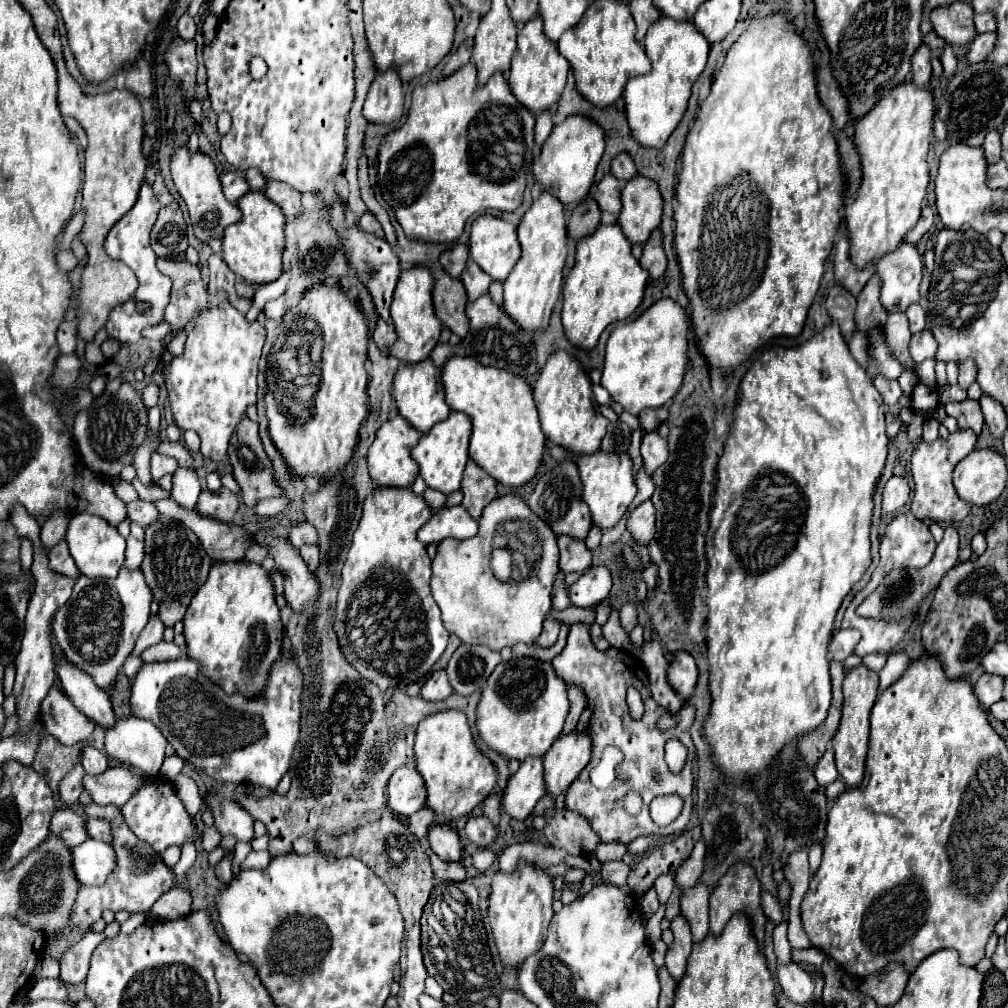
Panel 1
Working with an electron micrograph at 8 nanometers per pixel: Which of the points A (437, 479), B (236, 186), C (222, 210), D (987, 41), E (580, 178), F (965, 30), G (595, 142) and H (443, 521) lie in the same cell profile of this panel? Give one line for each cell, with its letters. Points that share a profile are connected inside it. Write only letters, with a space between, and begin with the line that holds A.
A
B
C
D
E G
F
H

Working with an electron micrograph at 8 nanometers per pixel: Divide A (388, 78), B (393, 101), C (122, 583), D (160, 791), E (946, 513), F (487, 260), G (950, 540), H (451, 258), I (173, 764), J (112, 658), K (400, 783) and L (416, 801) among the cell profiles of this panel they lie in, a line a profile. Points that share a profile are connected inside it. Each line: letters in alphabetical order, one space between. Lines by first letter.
A B
C J
D
E
F
G
H
I
K L

